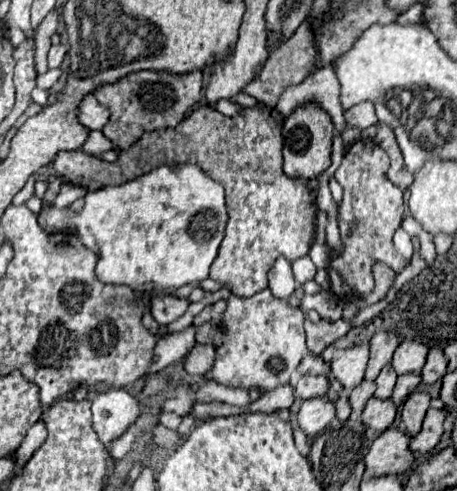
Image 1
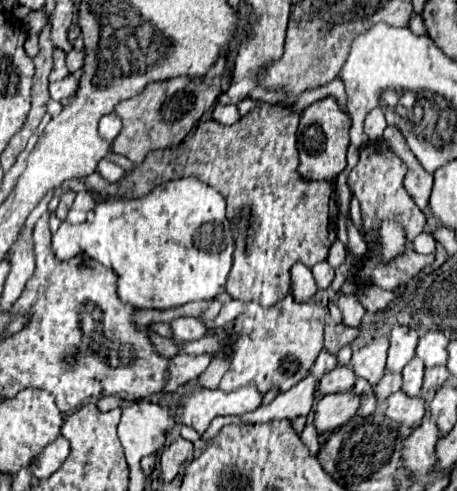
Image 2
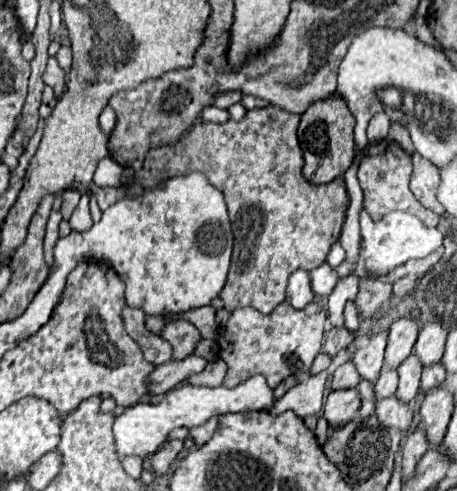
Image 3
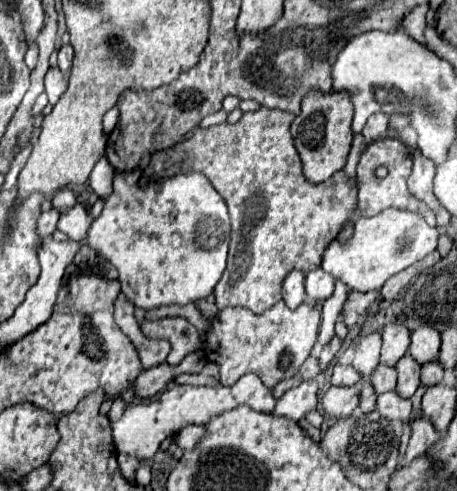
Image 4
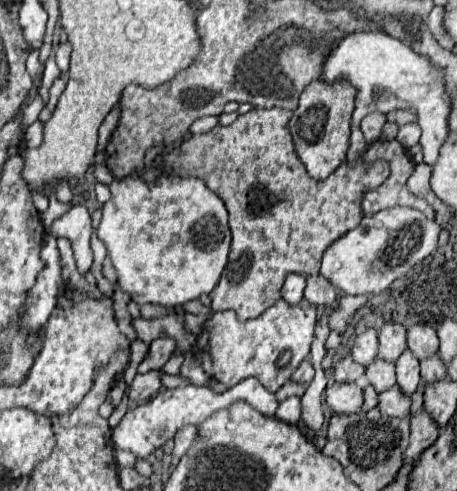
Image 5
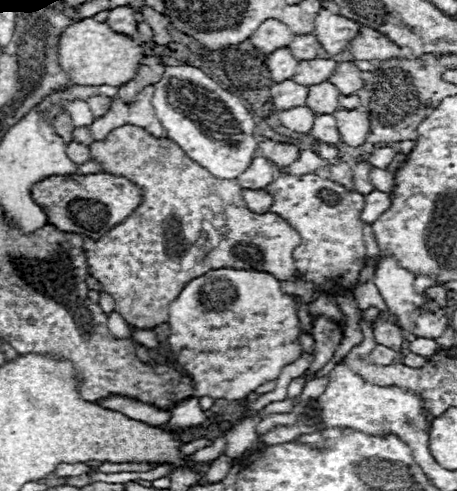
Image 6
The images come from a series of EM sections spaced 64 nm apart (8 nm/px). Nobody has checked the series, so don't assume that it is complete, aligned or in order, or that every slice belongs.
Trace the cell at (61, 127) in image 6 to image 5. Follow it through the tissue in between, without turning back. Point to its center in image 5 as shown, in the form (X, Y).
(402, 118)

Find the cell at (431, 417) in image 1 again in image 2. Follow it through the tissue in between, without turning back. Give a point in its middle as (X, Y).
(450, 447)

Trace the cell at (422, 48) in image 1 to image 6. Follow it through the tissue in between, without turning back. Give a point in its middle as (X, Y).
(31, 149)

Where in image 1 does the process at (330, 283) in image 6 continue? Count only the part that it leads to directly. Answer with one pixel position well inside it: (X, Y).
(265, 338)

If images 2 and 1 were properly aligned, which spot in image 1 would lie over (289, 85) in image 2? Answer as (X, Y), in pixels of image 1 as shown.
(270, 83)

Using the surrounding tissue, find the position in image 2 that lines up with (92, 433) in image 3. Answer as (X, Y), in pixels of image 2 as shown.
(94, 430)

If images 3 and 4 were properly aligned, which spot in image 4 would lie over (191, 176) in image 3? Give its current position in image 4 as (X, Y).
(195, 173)

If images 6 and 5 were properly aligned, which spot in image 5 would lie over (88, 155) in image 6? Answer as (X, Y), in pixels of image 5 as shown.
(368, 131)

